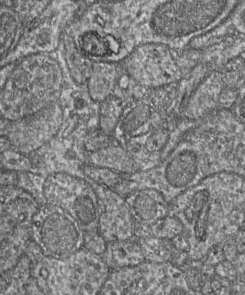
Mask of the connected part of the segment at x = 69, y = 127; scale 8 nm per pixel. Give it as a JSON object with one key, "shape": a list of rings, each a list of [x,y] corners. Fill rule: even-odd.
{"shape":[[[62,40],[61,46],[49,56],[58,62],[62,70],[62,89],[57,102],[60,103],[63,111],[63,121],[58,133],[47,144],[37,149],[35,154],[29,155],[33,164],[31,172],[39,173],[44,177],[55,173],[65,173],[76,178],[86,179],[88,177],[84,174],[83,167],[89,163],[88,153],[84,149],[85,137],[90,131],[99,128],[101,103],[92,99],[86,84],[77,84],[72,78],[65,58],[64,47],[62,47]]]}

